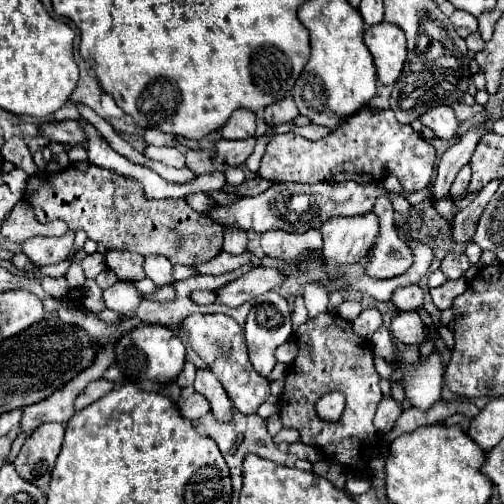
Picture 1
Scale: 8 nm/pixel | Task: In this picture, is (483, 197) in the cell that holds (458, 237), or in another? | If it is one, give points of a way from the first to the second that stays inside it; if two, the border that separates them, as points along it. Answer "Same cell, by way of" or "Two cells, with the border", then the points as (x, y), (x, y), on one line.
Same cell, by way of (457, 222)

